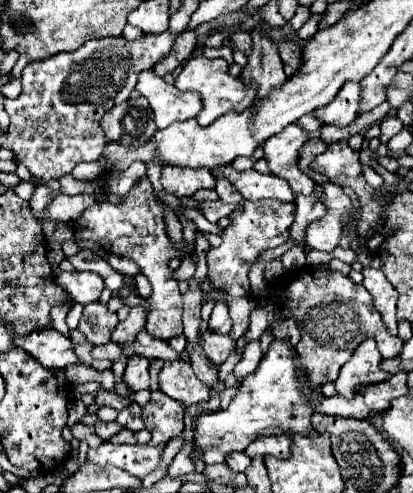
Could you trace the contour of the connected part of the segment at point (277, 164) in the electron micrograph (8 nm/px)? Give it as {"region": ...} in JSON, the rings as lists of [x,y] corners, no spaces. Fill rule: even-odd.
{"region":[[[287,125],[281,133],[269,137],[263,143],[265,159],[273,175],[287,181],[295,195],[309,195],[313,191],[315,181],[309,179],[299,167],[299,149],[307,141],[307,133],[297,125]]]}

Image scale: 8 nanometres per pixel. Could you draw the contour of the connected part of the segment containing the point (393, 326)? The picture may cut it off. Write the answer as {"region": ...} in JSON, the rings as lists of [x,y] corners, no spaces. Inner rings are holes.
{"region":[[[363,269],[363,287],[373,295],[373,305],[381,313],[385,327],[391,335],[397,335],[397,319],[395,319],[395,303],[397,291],[387,281],[381,269]]]}

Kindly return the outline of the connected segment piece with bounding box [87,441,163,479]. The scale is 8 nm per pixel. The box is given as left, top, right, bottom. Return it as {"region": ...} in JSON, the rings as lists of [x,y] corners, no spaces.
{"region":[[[105,441],[97,449],[89,449],[89,459],[97,465],[117,465],[133,477],[147,477],[147,473],[155,471],[161,459],[163,445],[113,445]]]}

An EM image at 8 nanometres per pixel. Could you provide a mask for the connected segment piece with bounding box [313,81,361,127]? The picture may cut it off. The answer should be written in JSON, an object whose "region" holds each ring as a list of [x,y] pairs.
{"region":[[[351,81],[341,87],[341,91],[335,95],[335,99],[329,105],[317,109],[313,115],[323,125],[347,127],[359,113],[359,97],[361,97],[361,87],[359,83]]]}

